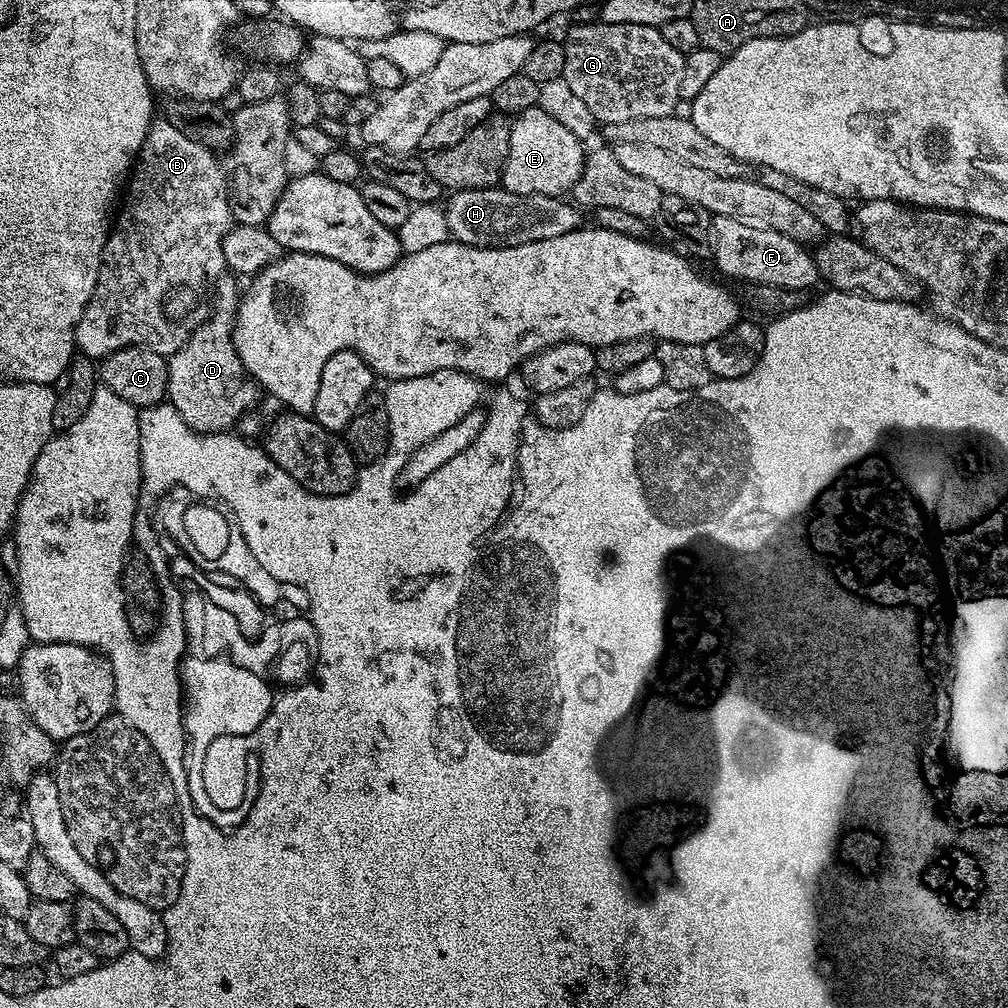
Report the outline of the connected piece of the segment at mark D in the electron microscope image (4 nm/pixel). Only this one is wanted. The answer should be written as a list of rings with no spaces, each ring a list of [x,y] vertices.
[[[231,311],[220,312],[204,321],[204,325],[194,330],[192,337],[182,345],[168,361],[168,395],[167,399],[182,414],[182,418],[196,432],[227,432],[235,429],[235,424],[243,418],[256,404],[258,385],[242,366],[242,358],[238,358],[238,350],[232,341],[232,325],[234,316]]]

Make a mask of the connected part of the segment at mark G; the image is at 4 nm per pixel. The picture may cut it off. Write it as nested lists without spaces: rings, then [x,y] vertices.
[[[599,20],[588,25],[571,25],[568,30],[564,37],[566,66],[562,79],[586,103],[597,123],[668,117],[677,111],[685,53],[674,49],[660,28]]]

